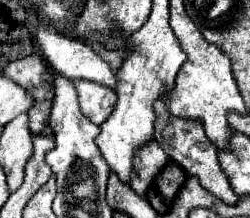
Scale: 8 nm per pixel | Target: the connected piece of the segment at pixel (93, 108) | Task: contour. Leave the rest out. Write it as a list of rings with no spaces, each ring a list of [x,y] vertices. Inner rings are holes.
[[[73,80],[73,84],[77,84],[81,112],[89,116],[93,124],[103,124],[115,106],[115,92],[89,80]]]

